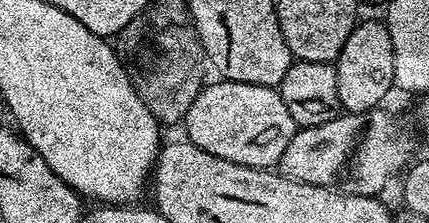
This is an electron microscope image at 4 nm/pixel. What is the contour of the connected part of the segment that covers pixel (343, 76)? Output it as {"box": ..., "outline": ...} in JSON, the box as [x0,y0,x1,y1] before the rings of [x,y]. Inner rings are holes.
{"box":[334,20,395,113],"outline":[[[360,20],[345,39],[345,47],[341,47],[341,55],[334,61],[337,71],[337,95],[340,106],[348,113],[367,113],[370,109],[378,109],[384,104],[387,92],[392,92],[395,84],[393,75],[393,39],[389,39],[389,31],[382,20]]]}

